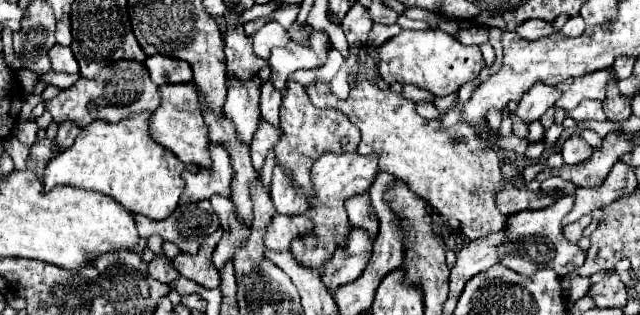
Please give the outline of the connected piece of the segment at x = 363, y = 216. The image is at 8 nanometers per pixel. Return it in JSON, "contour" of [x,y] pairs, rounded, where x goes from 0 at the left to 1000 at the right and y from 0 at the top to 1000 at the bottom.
{"contour":[[[570,610],[561,629],[545,629],[545,641],[539,641],[539,660],[545,679],[548,717],[570,730],[577,743],[577,756],[586,762],[592,705],[589,705],[589,686],[583,679],[583,660],[577,654],[577,616]]]}

